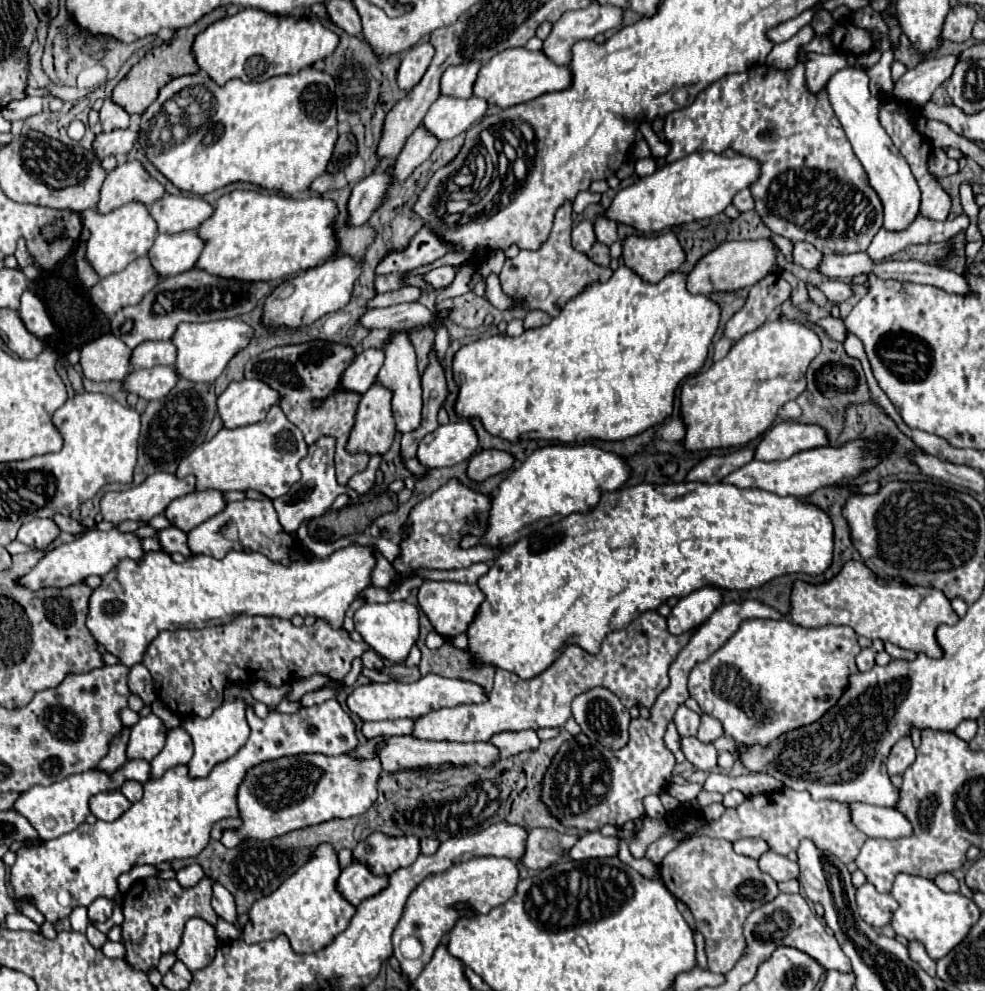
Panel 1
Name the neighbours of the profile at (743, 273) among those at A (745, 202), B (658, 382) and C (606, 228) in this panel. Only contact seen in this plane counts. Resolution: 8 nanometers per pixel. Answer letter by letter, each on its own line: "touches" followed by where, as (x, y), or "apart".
A: apart
B: touches (689, 291)
C: apart

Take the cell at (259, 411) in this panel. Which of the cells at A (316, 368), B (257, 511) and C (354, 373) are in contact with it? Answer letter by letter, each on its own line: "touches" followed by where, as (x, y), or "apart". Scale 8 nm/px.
A: touches (267, 385)
B: apart
C: apart

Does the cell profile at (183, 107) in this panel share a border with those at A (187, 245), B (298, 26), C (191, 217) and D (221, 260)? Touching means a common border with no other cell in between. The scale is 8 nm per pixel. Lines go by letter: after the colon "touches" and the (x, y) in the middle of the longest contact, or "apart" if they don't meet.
A: apart
B: touches (251, 81)
C: touches (195, 194)
D: touches (287, 195)

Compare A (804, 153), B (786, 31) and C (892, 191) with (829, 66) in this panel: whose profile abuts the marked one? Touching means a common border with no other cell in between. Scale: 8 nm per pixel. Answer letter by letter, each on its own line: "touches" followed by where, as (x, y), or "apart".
A: touches (806, 83)
B: apart
C: touches (833, 74)

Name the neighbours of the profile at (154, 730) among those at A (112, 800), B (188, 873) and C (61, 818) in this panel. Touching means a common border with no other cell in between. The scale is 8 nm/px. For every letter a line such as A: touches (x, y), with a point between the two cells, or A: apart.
A: apart
B: apart
C: touches (139, 757)

